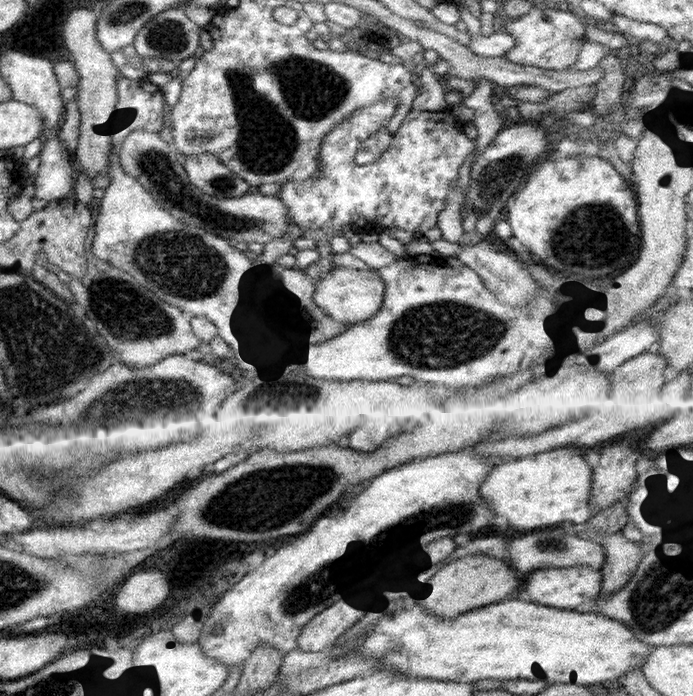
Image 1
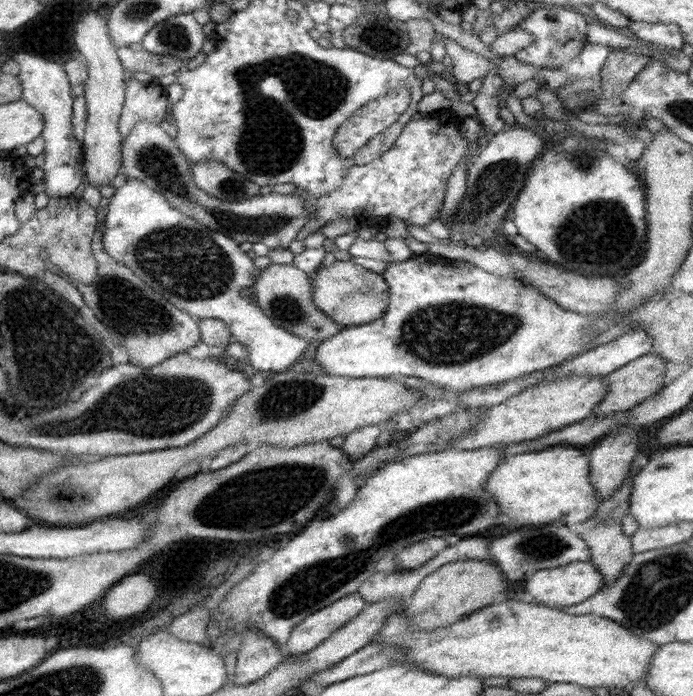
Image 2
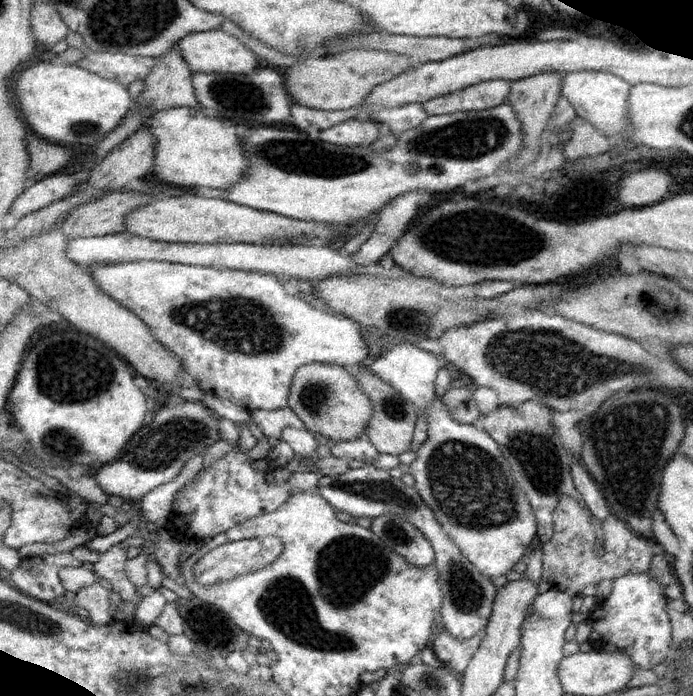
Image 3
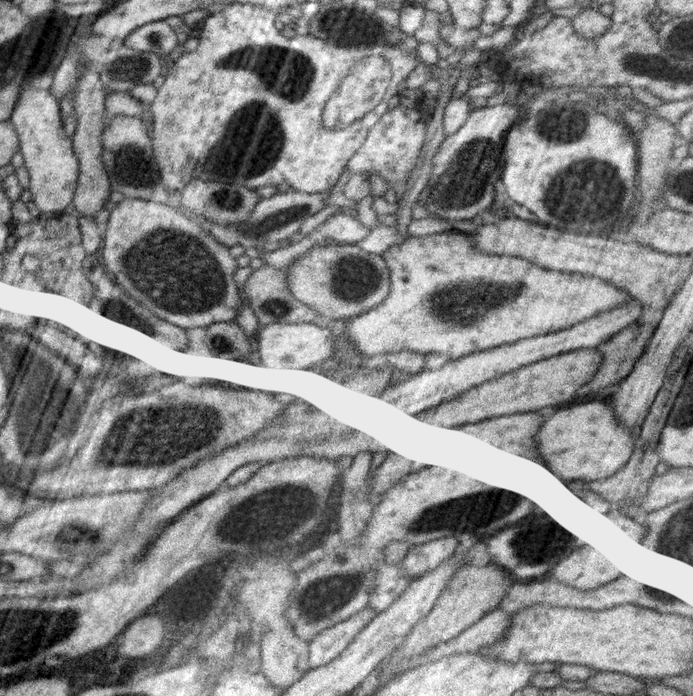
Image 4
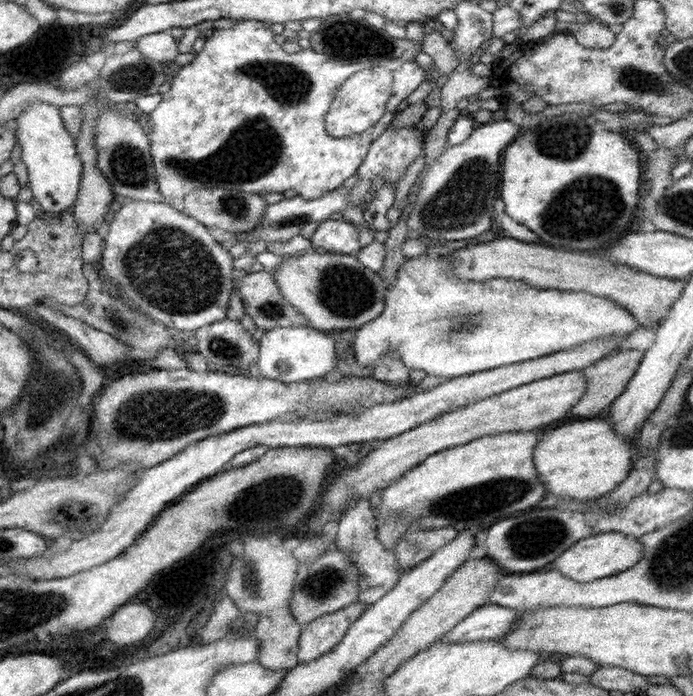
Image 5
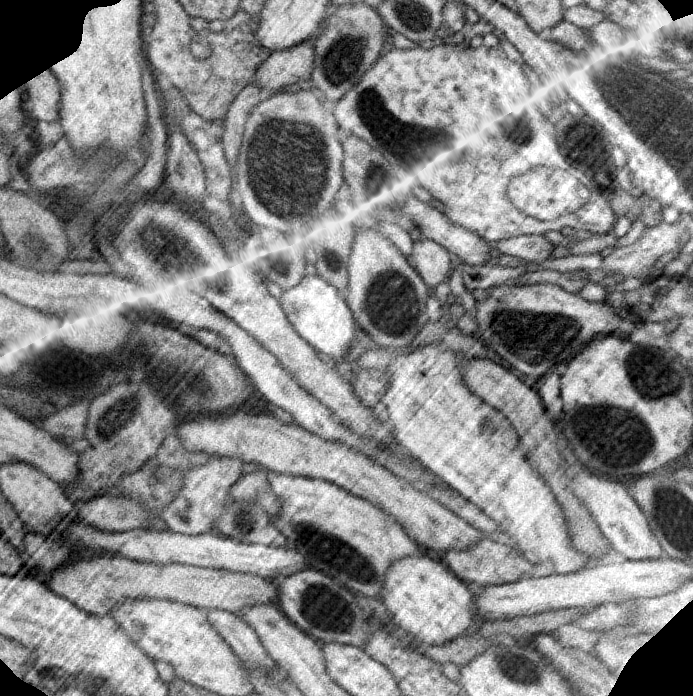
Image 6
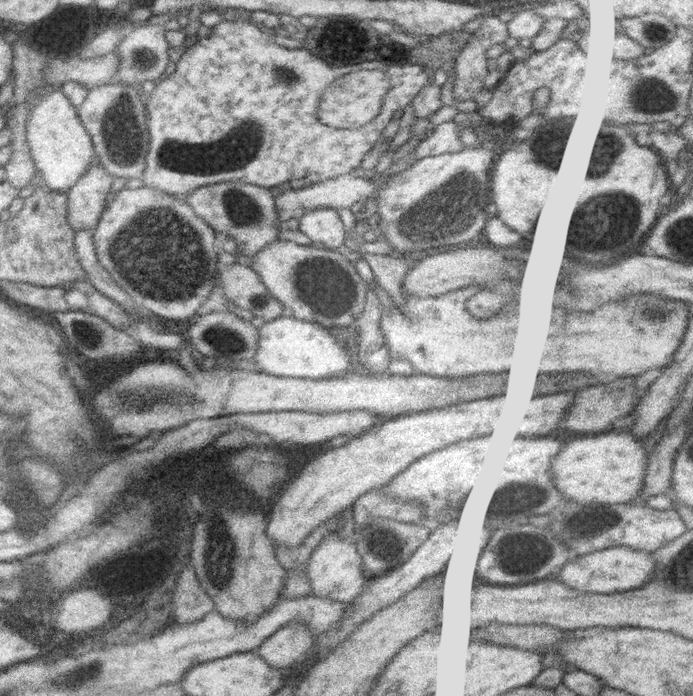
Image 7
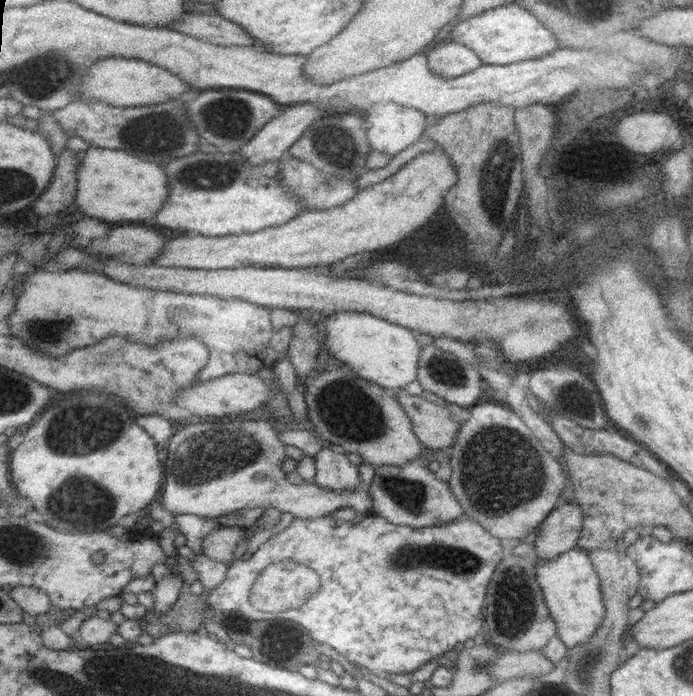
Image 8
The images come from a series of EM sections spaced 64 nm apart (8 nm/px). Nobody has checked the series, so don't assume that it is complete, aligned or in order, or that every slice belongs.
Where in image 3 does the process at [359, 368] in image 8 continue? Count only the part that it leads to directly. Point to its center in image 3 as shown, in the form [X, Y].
[461, 472]

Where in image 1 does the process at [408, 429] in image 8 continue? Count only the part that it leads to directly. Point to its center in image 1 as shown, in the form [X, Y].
[349, 296]

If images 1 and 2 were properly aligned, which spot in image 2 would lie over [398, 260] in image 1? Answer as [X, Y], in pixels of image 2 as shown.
[404, 260]

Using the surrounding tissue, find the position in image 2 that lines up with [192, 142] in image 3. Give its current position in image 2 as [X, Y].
[562, 488]

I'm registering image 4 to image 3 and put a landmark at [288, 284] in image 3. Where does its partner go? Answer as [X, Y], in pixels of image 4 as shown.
[435, 361]

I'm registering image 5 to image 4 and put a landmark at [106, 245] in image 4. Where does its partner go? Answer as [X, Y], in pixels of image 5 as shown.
[105, 245]

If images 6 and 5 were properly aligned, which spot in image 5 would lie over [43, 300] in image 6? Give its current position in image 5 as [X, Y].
[116, 543]

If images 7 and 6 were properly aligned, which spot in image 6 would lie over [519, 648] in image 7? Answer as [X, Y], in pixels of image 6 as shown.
[249, 668]

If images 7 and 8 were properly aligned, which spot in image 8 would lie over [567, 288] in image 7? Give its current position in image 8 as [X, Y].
[131, 370]

